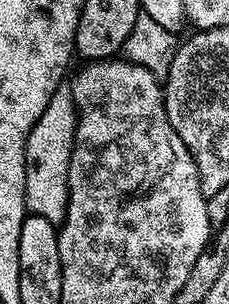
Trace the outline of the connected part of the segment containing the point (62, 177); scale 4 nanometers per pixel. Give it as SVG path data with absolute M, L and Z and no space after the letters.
M63 86L52 94L48 110L40 114L36 126L26 139L26 210L29 215L46 218L54 225L61 225L66 217L68 202L68 166L74 145L74 131L78 125L78 114L74 96L69 87Z

